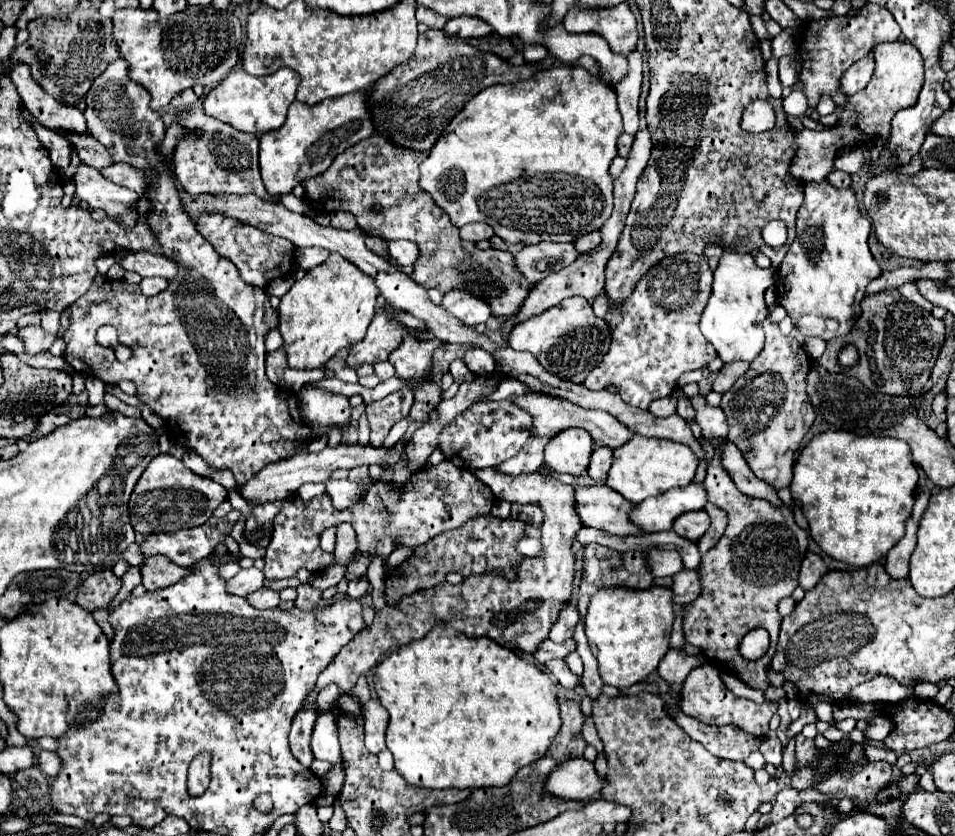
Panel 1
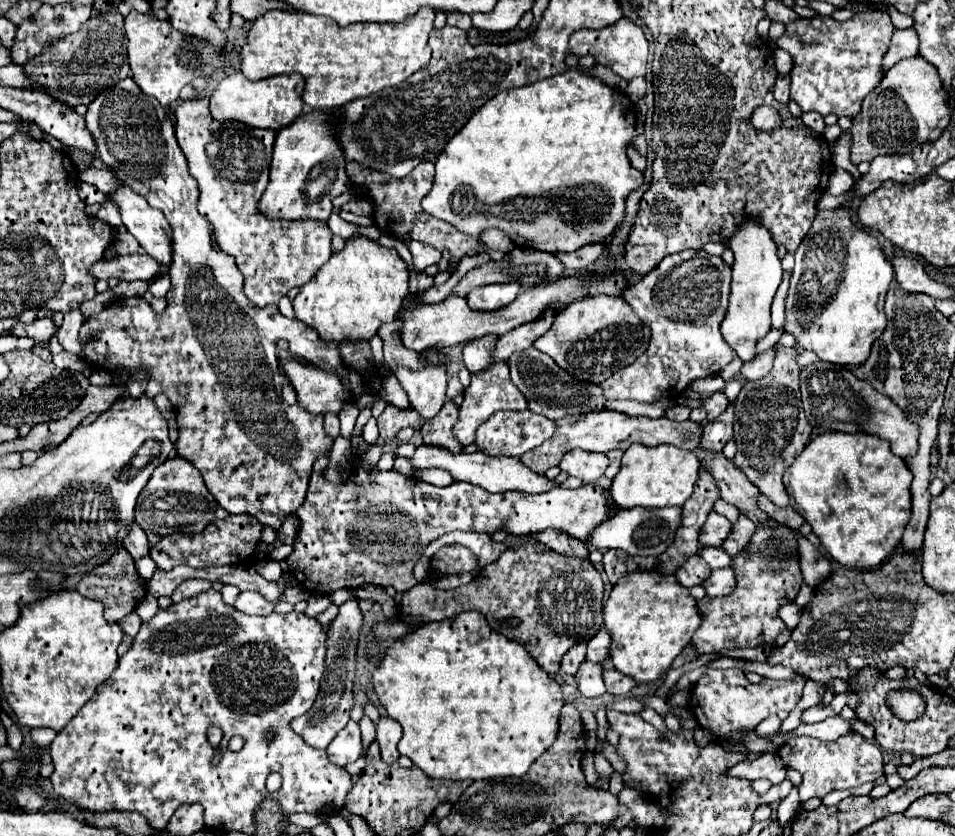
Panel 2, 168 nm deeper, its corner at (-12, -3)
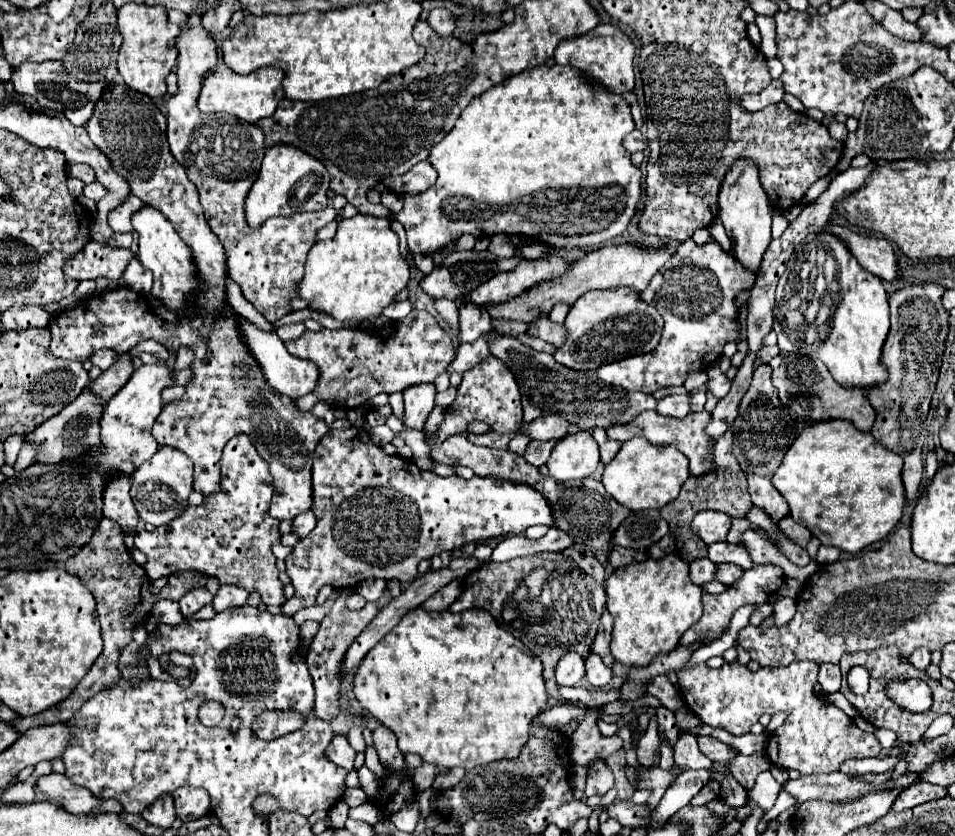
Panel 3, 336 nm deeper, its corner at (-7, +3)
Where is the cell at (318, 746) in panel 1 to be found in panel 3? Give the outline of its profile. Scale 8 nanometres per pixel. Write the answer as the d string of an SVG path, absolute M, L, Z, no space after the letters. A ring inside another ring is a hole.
M335 736L327 746L327 758L345 770L353 770L355 750L349 746L345 736Z

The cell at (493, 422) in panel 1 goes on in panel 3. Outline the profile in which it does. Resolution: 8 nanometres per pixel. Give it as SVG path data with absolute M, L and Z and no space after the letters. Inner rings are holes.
M541 416L535 422L527 424L527 434L535 440L547 442L547 440L559 440L567 436L569 422L563 416Z

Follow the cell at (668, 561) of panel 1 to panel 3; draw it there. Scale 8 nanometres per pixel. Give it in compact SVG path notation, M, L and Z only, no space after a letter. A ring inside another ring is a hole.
M701 558L691 562L691 580L697 586L703 586L711 580L715 580L715 562L711 562L709 558Z

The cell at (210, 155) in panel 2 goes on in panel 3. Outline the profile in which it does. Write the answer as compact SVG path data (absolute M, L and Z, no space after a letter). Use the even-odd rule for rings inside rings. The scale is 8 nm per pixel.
M199 14L189 16L189 30L181 30L177 48L179 92L167 100L169 150L173 158L183 164L189 180L197 186L205 220L225 248L229 278L239 284L243 296L273 324L277 318L289 314L291 300L299 298L299 282L303 280L307 252L315 244L315 234L337 218L337 210L329 204L325 210L267 220L257 230L247 226L243 208L247 192L261 168L265 152L263 132L235 116L203 114L197 110L201 82L217 64L217 46L203 30ZM201 168L209 168L209 174L201 174Z

